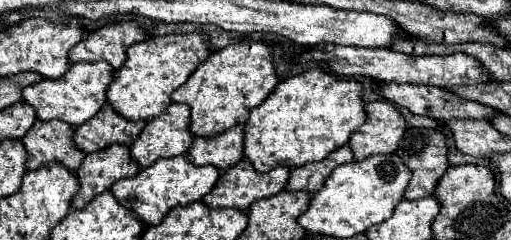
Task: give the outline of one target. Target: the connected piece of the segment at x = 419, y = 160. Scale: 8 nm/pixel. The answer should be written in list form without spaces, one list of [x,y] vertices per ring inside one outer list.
[[[407,129],[403,139],[399,141],[399,147],[397,147],[395,153],[403,159],[403,163],[411,171],[411,179],[409,179],[409,185],[405,187],[403,199],[415,201],[415,199],[423,199],[423,197],[433,195],[437,181],[441,179],[441,175],[449,167],[445,135],[441,131],[435,131],[435,129]]]

